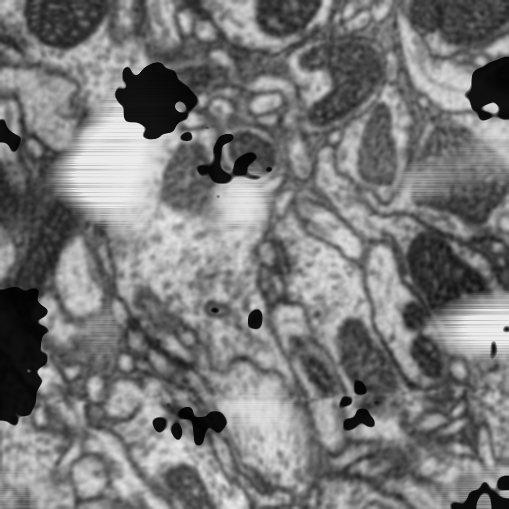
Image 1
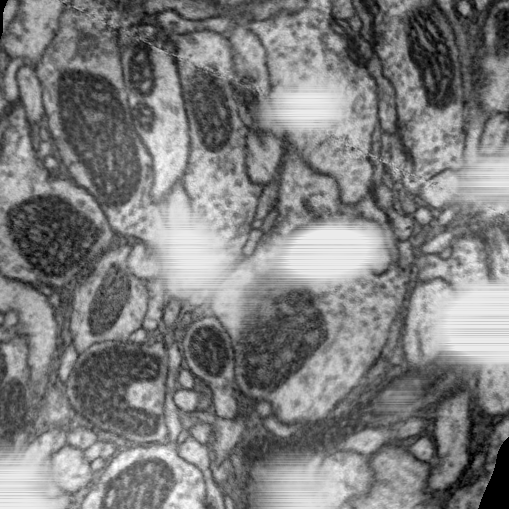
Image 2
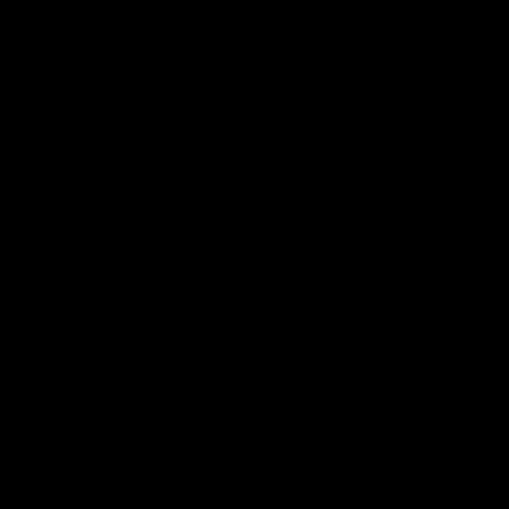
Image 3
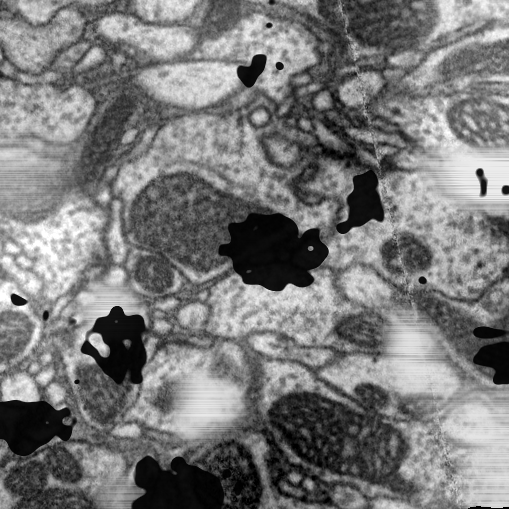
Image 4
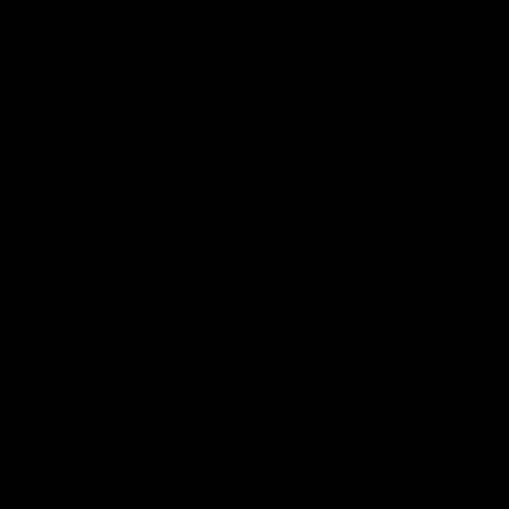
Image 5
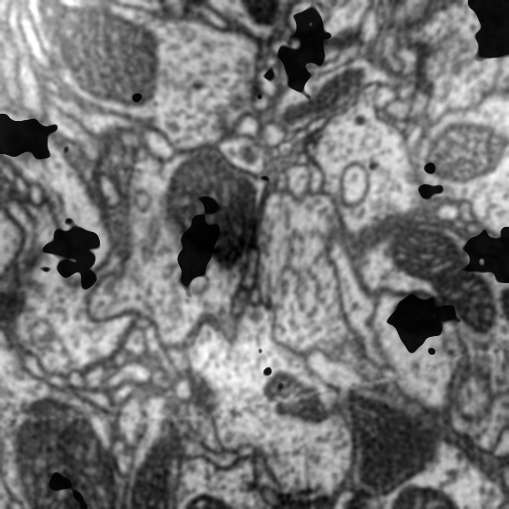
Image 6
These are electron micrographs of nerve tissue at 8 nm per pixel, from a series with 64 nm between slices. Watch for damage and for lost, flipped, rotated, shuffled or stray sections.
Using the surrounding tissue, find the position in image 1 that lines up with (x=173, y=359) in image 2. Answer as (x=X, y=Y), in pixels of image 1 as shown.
(x=288, y=134)

